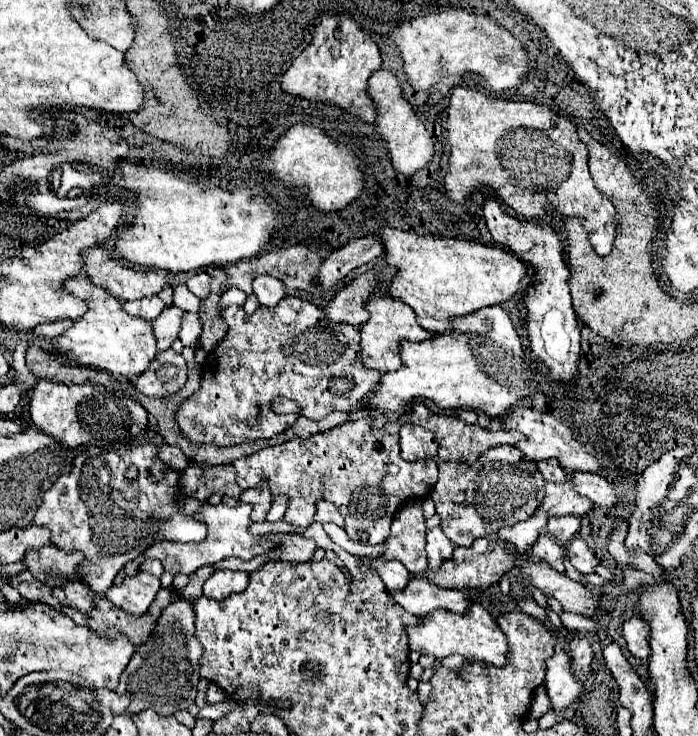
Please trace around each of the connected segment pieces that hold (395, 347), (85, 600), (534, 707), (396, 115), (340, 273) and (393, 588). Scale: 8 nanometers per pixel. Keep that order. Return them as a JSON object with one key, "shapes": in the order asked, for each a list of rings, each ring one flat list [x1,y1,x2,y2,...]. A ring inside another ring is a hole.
{"shapes":[[[375,296,375,298,371,298,367,302,367,310,371,312,371,318,361,326,361,350,359,350,359,356,361,356,361,360,363,360,363,364,367,368,375,368,381,374,403,366,403,360,399,356,401,340,423,342,423,340,431,340,435,336,433,332,421,328,417,324,417,320,415,320,415,312,407,304,395,300,393,296]],[[81,580,69,582,63,588,53,588,53,594,59,598,63,606,75,608,79,612,91,612,95,608,95,600,103,596,103,594,95,594,91,586]],[[539,686,537,690,535,690,535,696,533,696,533,700,531,700,531,708,529,708,529,718,535,718,535,720,539,720,547,710,551,708,551,702,549,702,549,698,547,698,547,692,545,692,545,688,543,686]],[[377,70,369,78,369,96,377,102,379,114,377,114,377,132,383,136,383,140,389,144,389,154,393,160,393,166,405,174,413,176,417,170,423,170,435,152,433,132,427,130,427,126,421,122,413,106,403,96,403,88,397,80,397,76,391,70]],[[369,234,365,238,351,240,347,246,335,250,319,268,319,284,327,290,337,282,343,282,345,276,361,264,385,256,385,248,379,234]],[[373,558,371,566,379,572,379,576,383,578,385,586,389,592,399,592,399,588,407,586,407,580,411,578,409,570,399,562,399,560,381,560,381,558]]]}

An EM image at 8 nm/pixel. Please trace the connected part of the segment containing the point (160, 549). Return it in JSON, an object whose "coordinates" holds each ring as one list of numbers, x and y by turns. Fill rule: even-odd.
{"coordinates":[[239,502,237,506,227,506,227,504,217,504,217,506,211,506,211,504,205,504,197,514,195,518,205,522,207,524,207,538,199,544,181,544,181,542,155,542,147,552,145,556,147,558,157,558,163,568,171,574,177,574,177,572,183,572,183,574,193,574,197,568,205,566,205,564,217,564,221,560,227,560,227,558,241,558,241,560,251,560,263,552,269,552,275,548,275,542,271,540,273,534,263,534,263,536,255,536,249,526,253,524,251,518,249,518,249,512,251,512,251,504,243,504]]}

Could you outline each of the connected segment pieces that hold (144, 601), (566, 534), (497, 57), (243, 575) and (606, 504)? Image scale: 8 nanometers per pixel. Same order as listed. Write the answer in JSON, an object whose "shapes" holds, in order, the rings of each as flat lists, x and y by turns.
{"shapes":[[[139,572,135,576,125,578,123,584,119,584,119,586,113,584,105,592,105,598,111,600,117,608,125,610,127,614,143,616,147,612,147,608,151,606,151,602,155,600,159,588,161,588,159,578,155,578,147,572]],[[553,516,549,522,547,522,547,532,561,544,569,542,575,532,579,530,581,526,581,518,579,516]],[[461,6,405,22,391,32,391,40,401,50,403,70,415,90,427,90,447,74,469,72,487,80,495,92,501,92,517,88,529,74,531,58,521,40,493,18,473,14]],[[215,570,211,578,203,584,203,596,211,600,225,600,229,594,243,592,249,584,247,572,233,572,233,570]],[[575,472,573,474,573,482,575,482,575,490,581,496,587,496,593,504,603,506,603,508,613,508,617,506,619,498,617,492,613,488,613,484,599,476,599,474,591,474,591,472]]]}

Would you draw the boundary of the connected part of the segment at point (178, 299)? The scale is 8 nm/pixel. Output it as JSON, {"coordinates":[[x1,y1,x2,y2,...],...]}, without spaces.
{"coordinates":[[179,284,179,286,175,286,173,304,177,308,183,308,185,312,199,312,203,306,203,300,197,298,195,294,191,294,191,290,185,284]]}

